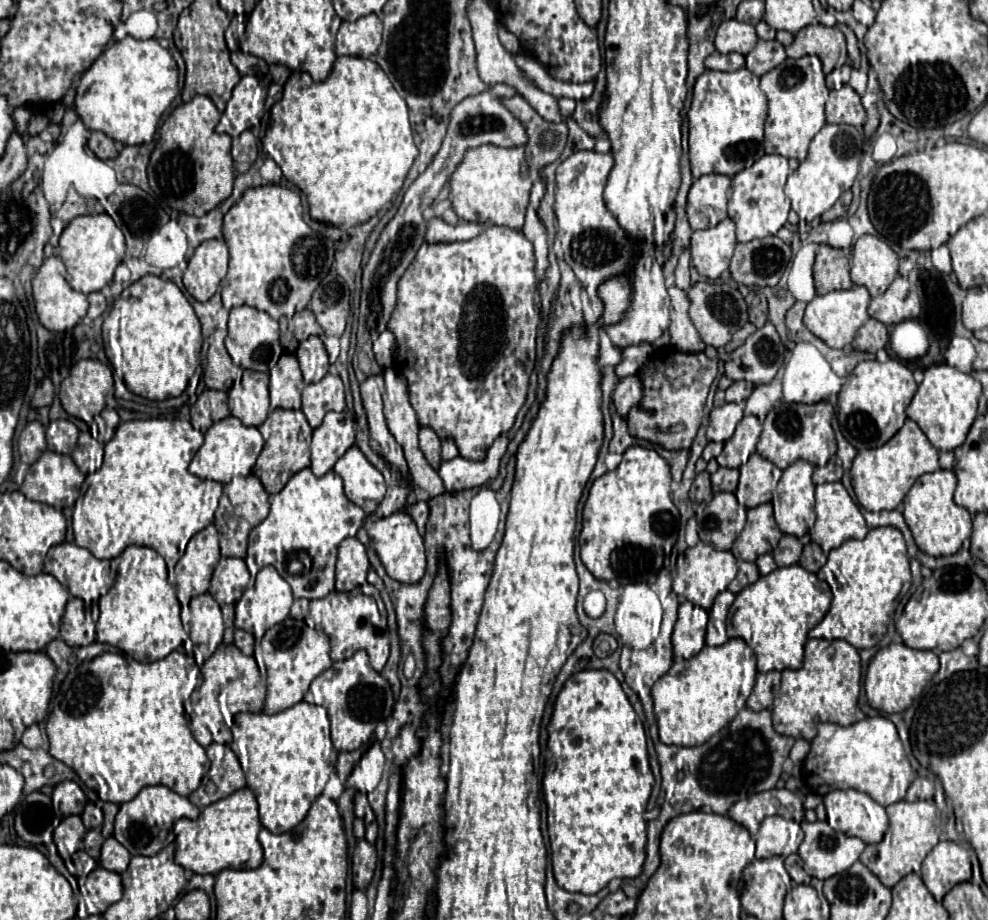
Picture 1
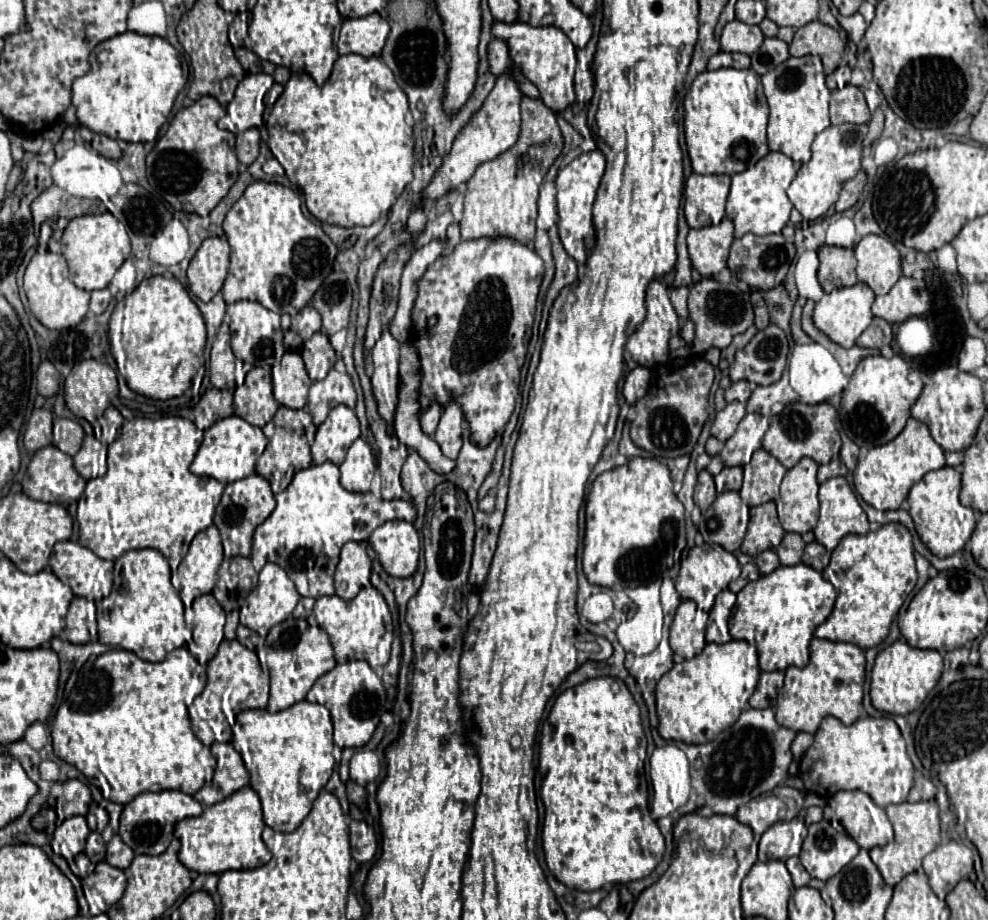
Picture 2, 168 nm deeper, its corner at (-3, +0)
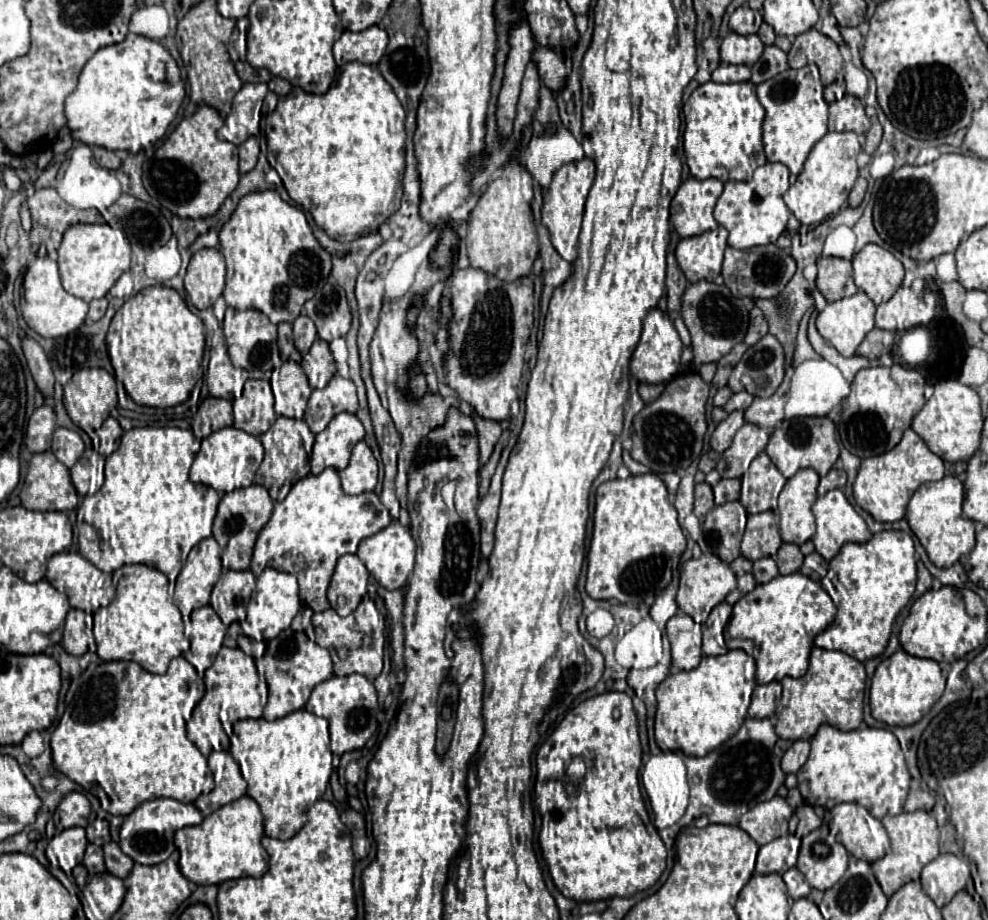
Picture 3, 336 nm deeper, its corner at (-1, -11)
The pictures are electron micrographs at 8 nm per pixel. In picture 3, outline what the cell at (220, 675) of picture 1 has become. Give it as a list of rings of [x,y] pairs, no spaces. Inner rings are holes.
[[[221,647],[215,663],[205,671],[205,687],[206,692],[203,696],[203,701],[197,703],[197,707],[193,709],[192,717],[187,721],[186,729],[187,736],[197,746],[199,751],[207,757],[213,749],[215,751],[227,751],[229,749],[229,737],[223,731],[221,724],[222,719],[227,721],[239,721],[237,719],[237,713],[239,717],[243,719],[259,719],[263,715],[264,708],[268,701],[268,686],[265,680],[259,678],[255,660],[251,659],[249,655],[245,655],[241,649],[229,649],[229,647]]]

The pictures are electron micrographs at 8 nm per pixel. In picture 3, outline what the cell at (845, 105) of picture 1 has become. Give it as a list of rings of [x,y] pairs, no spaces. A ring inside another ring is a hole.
[[[845,95],[829,105],[829,131],[867,133],[869,127],[871,119],[865,115],[865,107],[857,97]]]

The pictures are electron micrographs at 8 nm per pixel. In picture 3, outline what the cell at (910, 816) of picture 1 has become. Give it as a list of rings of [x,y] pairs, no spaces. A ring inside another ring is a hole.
[[[913,811],[913,813],[899,813],[899,815],[887,815],[881,819],[885,825],[889,839],[891,839],[891,855],[875,861],[871,865],[883,893],[891,897],[897,889],[901,889],[909,881],[917,881],[921,869],[933,861],[939,855],[939,831],[935,817],[927,811]]]

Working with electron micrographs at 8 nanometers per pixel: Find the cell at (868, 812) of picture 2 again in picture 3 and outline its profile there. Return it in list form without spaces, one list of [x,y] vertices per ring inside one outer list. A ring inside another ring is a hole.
[[[839,803],[831,809],[831,823],[837,827],[837,839],[857,857],[873,863],[889,851],[885,827],[871,819],[869,811],[857,803]]]

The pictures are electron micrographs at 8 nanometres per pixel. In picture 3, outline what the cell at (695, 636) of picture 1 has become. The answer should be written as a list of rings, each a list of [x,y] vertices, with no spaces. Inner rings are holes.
[[[677,613],[667,623],[667,637],[671,643],[673,667],[691,671],[702,659],[702,627],[689,615]]]

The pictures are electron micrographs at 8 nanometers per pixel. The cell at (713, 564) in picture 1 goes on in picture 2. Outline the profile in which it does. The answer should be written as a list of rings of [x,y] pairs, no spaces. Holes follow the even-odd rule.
[[[703,544],[703,546],[691,548],[687,558],[681,562],[681,572],[677,576],[675,588],[683,600],[691,600],[701,610],[709,612],[715,602],[715,596],[721,590],[725,590],[731,580],[737,580],[739,574],[741,574],[741,566],[731,552],[723,550],[719,544]]]

